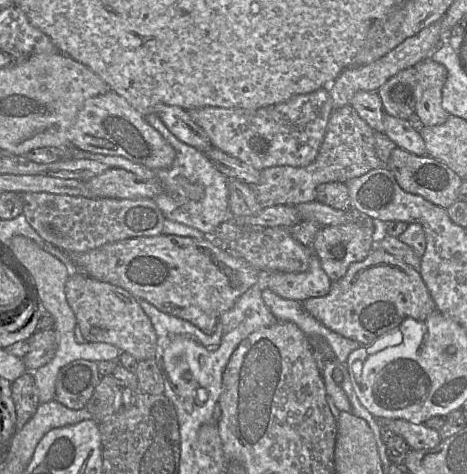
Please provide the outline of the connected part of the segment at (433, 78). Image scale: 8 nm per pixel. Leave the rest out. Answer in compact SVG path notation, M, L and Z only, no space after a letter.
M427 57L416 66L419 97L415 119L421 126L443 124L450 114L442 107L442 89L447 79L447 68Z

